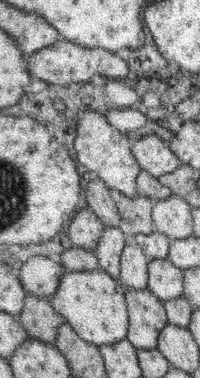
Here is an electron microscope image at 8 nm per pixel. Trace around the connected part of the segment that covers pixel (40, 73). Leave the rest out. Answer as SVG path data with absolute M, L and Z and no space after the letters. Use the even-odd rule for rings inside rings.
M60 39L56 43L34 52L26 58L30 75L49 83L51 87L67 87L72 82L87 84L93 75L100 73L100 55L94 48L78 45L70 40Z

